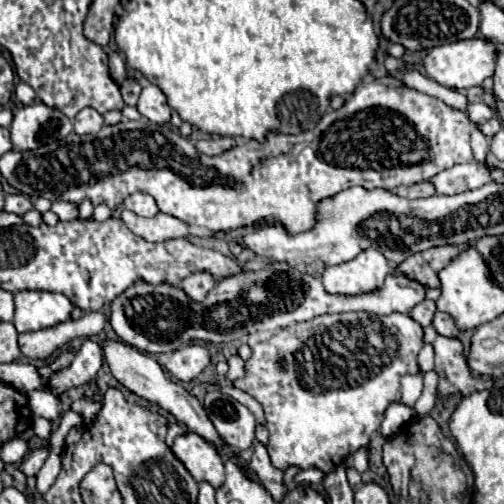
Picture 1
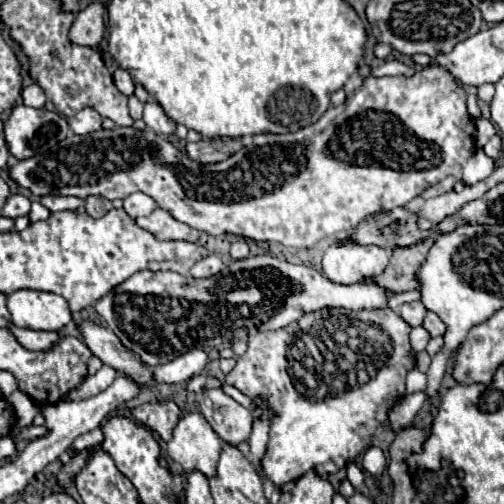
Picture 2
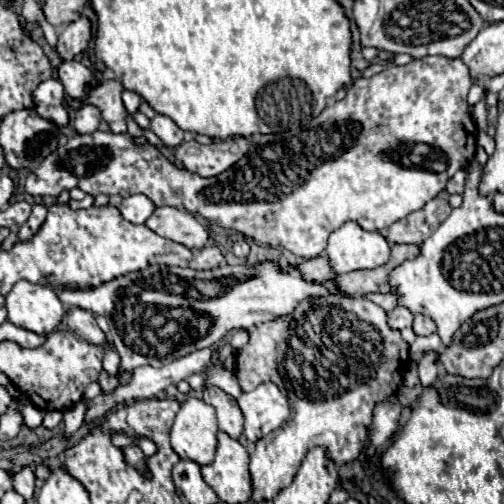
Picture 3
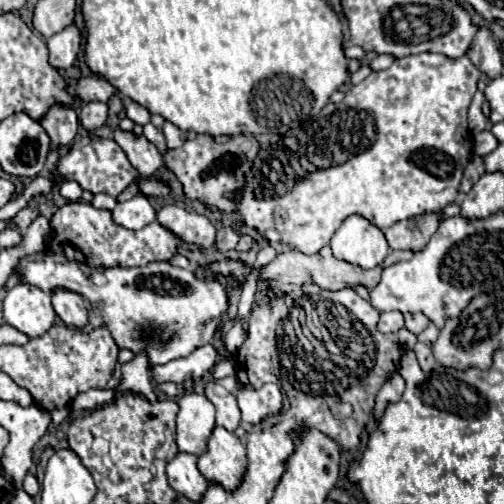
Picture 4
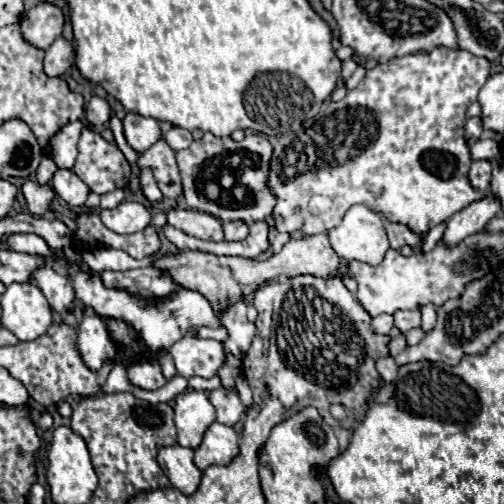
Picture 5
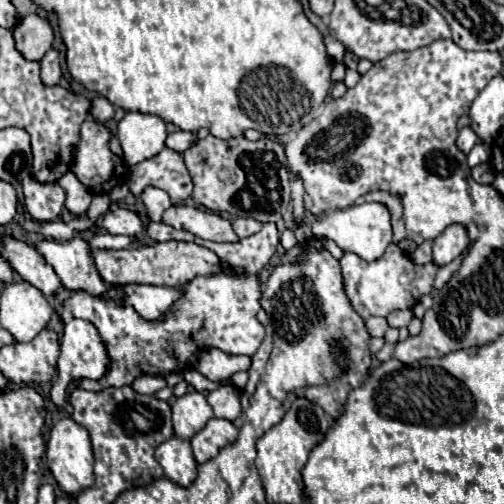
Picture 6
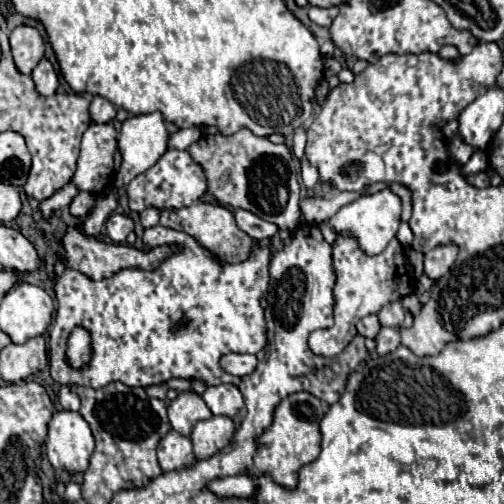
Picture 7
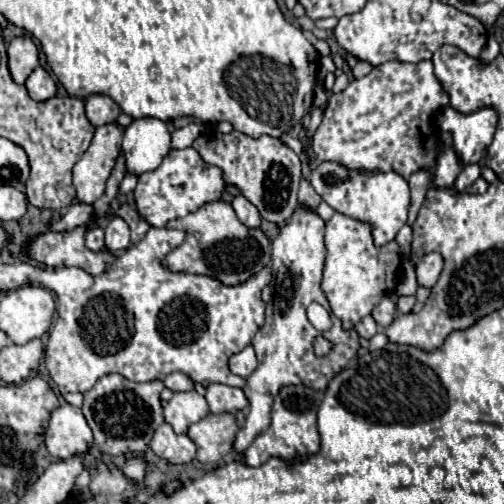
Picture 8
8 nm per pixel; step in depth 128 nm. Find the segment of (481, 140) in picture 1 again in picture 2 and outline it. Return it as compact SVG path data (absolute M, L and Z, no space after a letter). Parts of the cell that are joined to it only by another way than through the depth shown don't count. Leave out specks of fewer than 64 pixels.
M476 148L462 170L462 180L466 184L476 184L476 182L484 180L486 176L490 176L492 170L494 170L494 160L490 156L486 156L482 148Z

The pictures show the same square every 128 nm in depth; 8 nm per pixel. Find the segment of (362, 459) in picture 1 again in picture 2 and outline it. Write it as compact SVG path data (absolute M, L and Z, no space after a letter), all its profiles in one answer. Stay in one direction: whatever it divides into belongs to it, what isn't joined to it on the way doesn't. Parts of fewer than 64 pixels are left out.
M356 462L348 464L348 468L346 468L346 478L354 484L356 490L362 490L362 484L364 484L364 472L362 472L362 468L360 468Z

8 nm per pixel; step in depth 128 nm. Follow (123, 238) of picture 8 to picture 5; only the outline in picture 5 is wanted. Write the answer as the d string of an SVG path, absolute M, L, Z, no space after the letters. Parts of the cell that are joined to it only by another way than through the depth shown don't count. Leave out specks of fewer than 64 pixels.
M128 200L120 202L114 210L102 210L100 216L102 216L102 222L118 234L140 232L152 222L152 216L144 204L128 202Z

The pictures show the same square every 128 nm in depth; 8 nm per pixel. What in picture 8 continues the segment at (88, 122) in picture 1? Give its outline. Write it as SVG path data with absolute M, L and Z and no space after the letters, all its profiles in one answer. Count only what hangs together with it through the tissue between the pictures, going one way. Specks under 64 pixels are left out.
M102 94L86 98L86 116L94 126L104 126L104 124L116 122L118 114L120 114L120 108L112 98L102 96Z

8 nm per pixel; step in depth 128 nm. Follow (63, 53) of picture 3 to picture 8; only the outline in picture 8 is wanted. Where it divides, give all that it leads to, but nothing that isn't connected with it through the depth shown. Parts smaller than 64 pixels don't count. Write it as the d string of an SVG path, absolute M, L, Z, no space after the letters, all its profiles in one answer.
M38 66L26 80L26 88L28 88L28 94L32 100L48 100L56 94L56 82L52 80L52 76L42 68Z

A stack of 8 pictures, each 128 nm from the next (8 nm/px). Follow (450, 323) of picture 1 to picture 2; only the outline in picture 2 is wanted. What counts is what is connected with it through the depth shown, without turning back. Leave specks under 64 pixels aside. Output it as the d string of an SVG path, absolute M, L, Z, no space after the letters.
M428 312L426 314L422 326L430 332L430 336L442 336L444 334L444 322L434 312Z

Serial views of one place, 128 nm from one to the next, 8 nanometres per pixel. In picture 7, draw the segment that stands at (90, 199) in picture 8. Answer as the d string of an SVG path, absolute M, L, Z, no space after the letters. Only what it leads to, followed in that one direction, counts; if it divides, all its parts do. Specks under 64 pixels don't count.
M90 124L82 136L78 170L72 183L78 190L100 194L114 178L116 128L112 124Z

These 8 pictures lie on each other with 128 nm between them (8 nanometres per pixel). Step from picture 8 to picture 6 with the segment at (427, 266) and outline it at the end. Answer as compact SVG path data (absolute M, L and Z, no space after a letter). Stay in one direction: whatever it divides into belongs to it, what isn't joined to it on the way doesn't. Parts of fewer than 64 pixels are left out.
M450 224L436 240L434 240L434 264L444 266L452 262L468 244L468 230L462 224Z

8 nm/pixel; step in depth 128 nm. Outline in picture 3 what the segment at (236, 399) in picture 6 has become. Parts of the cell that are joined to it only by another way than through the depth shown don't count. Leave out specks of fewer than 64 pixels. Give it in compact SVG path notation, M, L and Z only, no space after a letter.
M208 388L204 390L204 402L216 410L222 432L226 432L230 438L238 438L244 432L244 416L232 396L224 394L220 388Z

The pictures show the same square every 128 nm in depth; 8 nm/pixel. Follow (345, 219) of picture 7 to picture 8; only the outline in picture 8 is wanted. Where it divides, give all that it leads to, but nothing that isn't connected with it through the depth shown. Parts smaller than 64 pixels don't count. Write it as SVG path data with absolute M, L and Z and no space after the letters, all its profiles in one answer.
M320 162L312 168L310 184L330 204L336 212L366 222L372 226L372 240L376 246L392 242L398 230L406 224L408 206L410 206L410 188L408 182L396 172L352 172L334 162Z

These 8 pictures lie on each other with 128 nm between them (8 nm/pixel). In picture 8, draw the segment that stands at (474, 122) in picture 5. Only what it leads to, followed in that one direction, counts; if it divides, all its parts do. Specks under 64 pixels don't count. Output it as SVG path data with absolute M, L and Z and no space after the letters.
M450 146L450 148L448 148L448 150L438 158L436 172L434 172L434 184L436 184L436 186L440 186L440 188L452 186L460 170L462 170L460 158L456 156L454 148Z

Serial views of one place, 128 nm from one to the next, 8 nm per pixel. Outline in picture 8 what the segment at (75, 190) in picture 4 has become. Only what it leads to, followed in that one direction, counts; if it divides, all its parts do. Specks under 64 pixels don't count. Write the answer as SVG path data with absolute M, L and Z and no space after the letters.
M74 202L68 208L68 212L56 224L52 224L52 230L54 232L72 230L72 228L76 228L80 224L90 224L90 218L92 218L92 206L84 204L84 202Z

